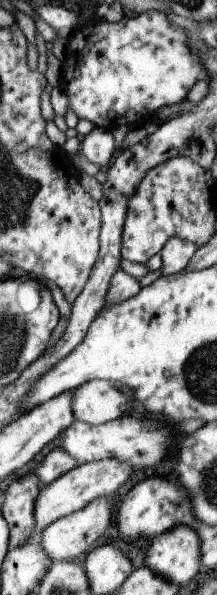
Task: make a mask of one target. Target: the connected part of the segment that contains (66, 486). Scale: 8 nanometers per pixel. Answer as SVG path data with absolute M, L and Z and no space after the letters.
M114 457L114 459L103 459L102 461L80 464L43 486L39 490L34 505L34 521L36 521L36 525L34 525L34 531L31 534L31 541L38 539L42 531L46 527L50 527L53 521L84 509L96 497L114 497L118 489L130 479L133 471L132 465L128 465L124 461L118 461Z

